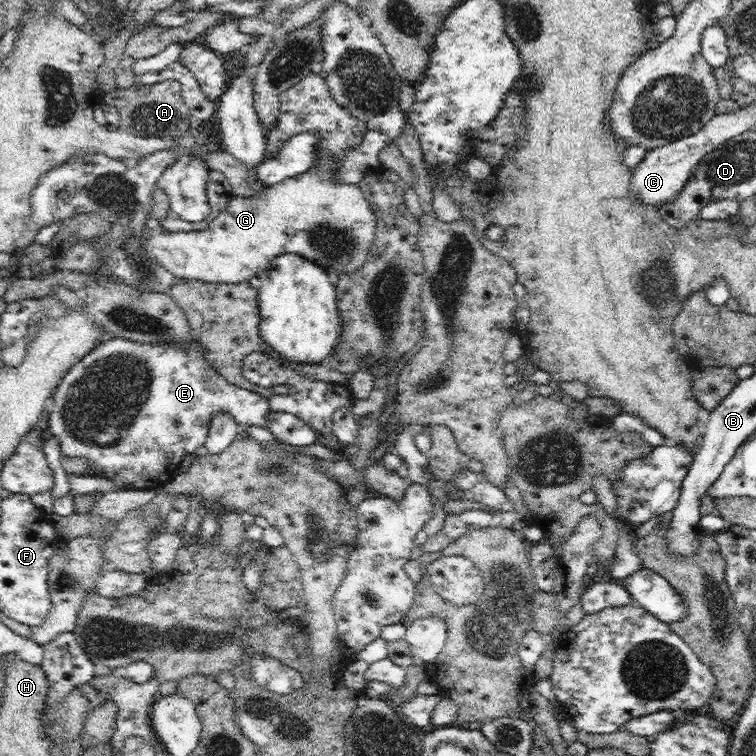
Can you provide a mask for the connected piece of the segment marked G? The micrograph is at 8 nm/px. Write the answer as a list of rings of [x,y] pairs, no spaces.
[[[328,158],[324,166],[321,162],[313,162],[313,166],[304,174],[266,187],[258,196],[234,196],[228,207],[218,212],[217,218],[206,230],[172,233],[159,226],[146,228],[144,244],[147,256],[157,260],[162,268],[178,279],[200,279],[205,283],[236,284],[254,279],[268,263],[272,263],[275,256],[282,254],[314,260],[326,271],[334,268],[338,275],[352,274],[368,260],[370,246],[375,240],[377,219],[359,184],[343,184],[334,179],[340,168],[334,158]]]

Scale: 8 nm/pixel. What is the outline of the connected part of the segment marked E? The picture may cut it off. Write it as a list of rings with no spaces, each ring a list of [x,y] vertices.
[[[110,337],[96,344],[96,348],[92,348],[88,354],[84,354],[68,372],[64,374],[64,378],[60,380],[55,388],[52,398],[49,401],[49,420],[48,428],[52,435],[58,438],[60,443],[61,454],[65,454],[70,458],[86,458],[92,464],[93,471],[89,476],[102,477],[115,482],[119,488],[136,489],[136,490],[157,490],[175,476],[182,469],[182,460],[186,454],[192,454],[198,450],[200,446],[204,446],[208,437],[208,428],[210,428],[210,420],[214,414],[225,412],[235,420],[240,428],[246,426],[262,426],[266,427],[266,415],[269,410],[269,400],[265,396],[246,390],[245,388],[230,384],[224,376],[222,376],[215,368],[212,368],[201,353],[201,348],[197,339],[190,344],[190,349],[176,346],[175,344],[150,344],[149,342],[136,342],[127,338]]]

